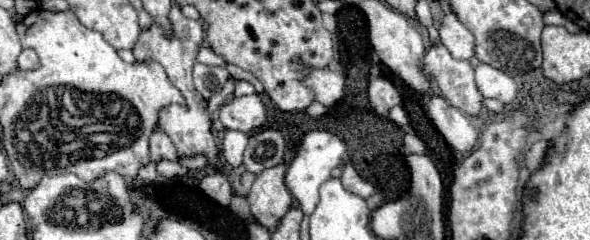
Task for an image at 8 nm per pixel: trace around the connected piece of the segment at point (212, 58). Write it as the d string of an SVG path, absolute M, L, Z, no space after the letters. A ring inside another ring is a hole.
M200 47L198 49L198 55L196 55L196 61L204 63L204 65L218 65L218 67L226 67L226 61L222 55L214 53L210 47Z

